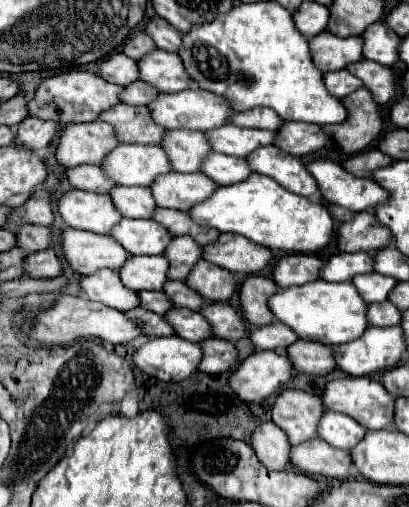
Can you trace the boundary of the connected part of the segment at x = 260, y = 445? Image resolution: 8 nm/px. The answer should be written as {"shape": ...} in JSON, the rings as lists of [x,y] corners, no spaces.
{"shape":[[[272,421],[260,423],[250,437],[250,447],[254,455],[274,471],[286,471],[292,465],[288,463],[288,447],[290,441],[284,437],[284,431],[276,427]]]}

